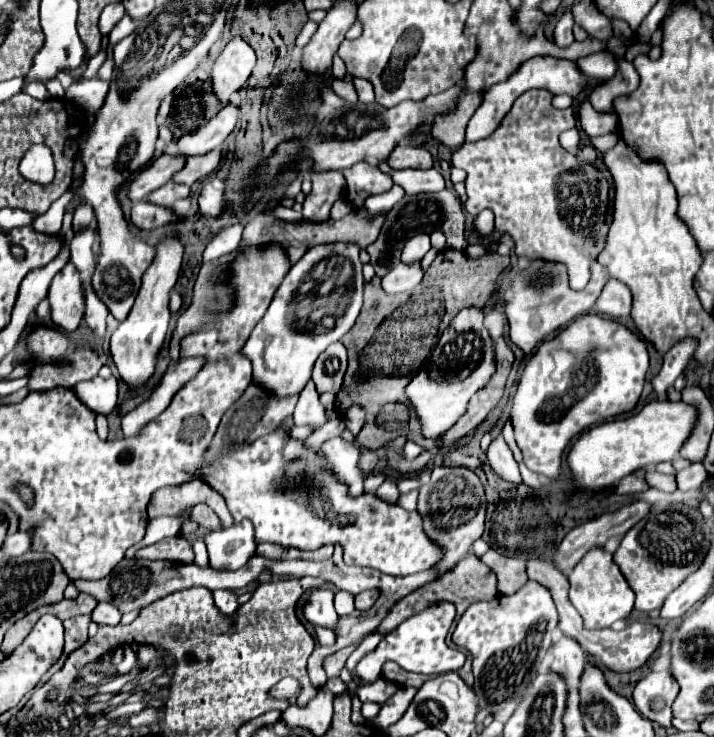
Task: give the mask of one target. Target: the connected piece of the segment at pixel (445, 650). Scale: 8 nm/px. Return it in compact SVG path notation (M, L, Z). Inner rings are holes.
M449 601L431 603L421 613L415 613L409 619L405 619L395 631L387 633L381 639L381 643L377 645L377 649L359 661L359 665L355 669L357 675L361 675L361 679L365 679L369 683L375 683L379 679L381 665L385 661L394 661L406 671L423 673L423 675L441 675L441 673L449 673L449 671L459 671L465 663L465 655L457 653L455 649L451 649L445 643L445 637L447 637L447 631L451 627L453 619L455 619L453 603L449 603Z

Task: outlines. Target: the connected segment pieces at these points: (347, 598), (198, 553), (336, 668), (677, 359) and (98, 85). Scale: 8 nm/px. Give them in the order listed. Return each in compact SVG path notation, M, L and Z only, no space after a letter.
M340 590L334 596L334 607L338 615L348 615L355 610L354 597L347 591Z
M195 541L195 543L193 543L193 551L195 551L195 565L199 565L199 567L209 567L205 543L203 543L203 541Z
M349 647L349 649L339 649L337 653L329 655L329 657L323 661L323 669L325 669L325 673L327 673L329 679L341 675L341 669L345 667L345 661L347 661L347 657L351 655L351 651L353 651L351 647Z
M686 337L678 341L664 356L658 375L650 380L653 390L667 400L667 388L673 386L675 380L686 367L690 357L698 346L698 341Z
M95 77L71 83L71 87L65 91L65 99L83 109L85 113L97 113L103 107L107 93L109 93L109 81Z

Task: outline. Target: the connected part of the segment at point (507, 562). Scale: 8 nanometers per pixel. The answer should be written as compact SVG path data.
M489 549L481 561L485 565L497 565L497 589L501 595L515 593L525 581L525 557L507 557L495 549Z

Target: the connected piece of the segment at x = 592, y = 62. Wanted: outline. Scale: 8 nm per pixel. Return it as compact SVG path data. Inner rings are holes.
M599 51L599 53L591 53L587 57L579 57L575 63L591 79L609 79L617 71L617 63L609 51Z

